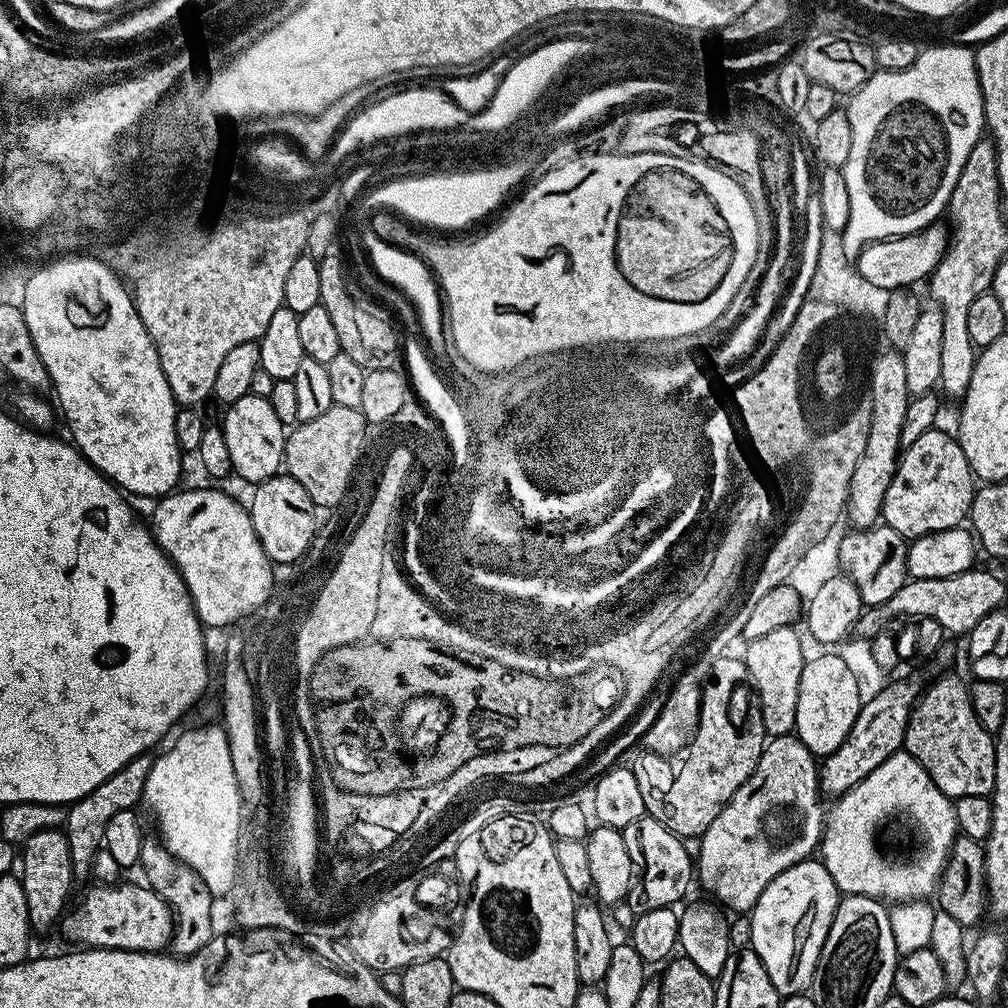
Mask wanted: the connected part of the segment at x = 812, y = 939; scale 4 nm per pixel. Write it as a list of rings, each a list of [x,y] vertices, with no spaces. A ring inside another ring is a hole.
[[[816,858],[790,866],[762,890],[750,913],[750,947],[762,958],[762,966],[766,966],[766,974],[770,974],[770,982],[774,982],[774,990],[778,990],[781,997],[801,995],[811,985],[836,905],[841,899],[834,878],[830,878],[826,866]]]

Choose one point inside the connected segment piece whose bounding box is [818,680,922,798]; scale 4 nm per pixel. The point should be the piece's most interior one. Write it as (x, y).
(878, 733)

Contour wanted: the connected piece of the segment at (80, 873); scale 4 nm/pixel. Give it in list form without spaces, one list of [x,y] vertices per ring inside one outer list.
[[[145,754],[136,756],[122,770],[110,774],[106,782],[102,782],[90,794],[86,794],[81,800],[73,800],[67,809],[66,818],[62,831],[68,839],[70,846],[70,858],[72,859],[72,875],[77,881],[89,879],[92,876],[92,863],[96,853],[104,846],[104,835],[106,834],[106,822],[114,818],[114,814],[122,814],[127,808],[135,809],[144,799],[146,790],[146,778],[150,778],[153,757]]]

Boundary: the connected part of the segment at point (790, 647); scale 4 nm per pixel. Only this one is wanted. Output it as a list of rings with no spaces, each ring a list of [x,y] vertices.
[[[792,626],[770,630],[770,634],[762,634],[762,638],[747,641],[748,649],[742,653],[744,664],[748,667],[749,681],[760,699],[762,722],[769,737],[789,735],[796,726],[798,686],[802,682],[802,670],[806,663],[796,630]]]

